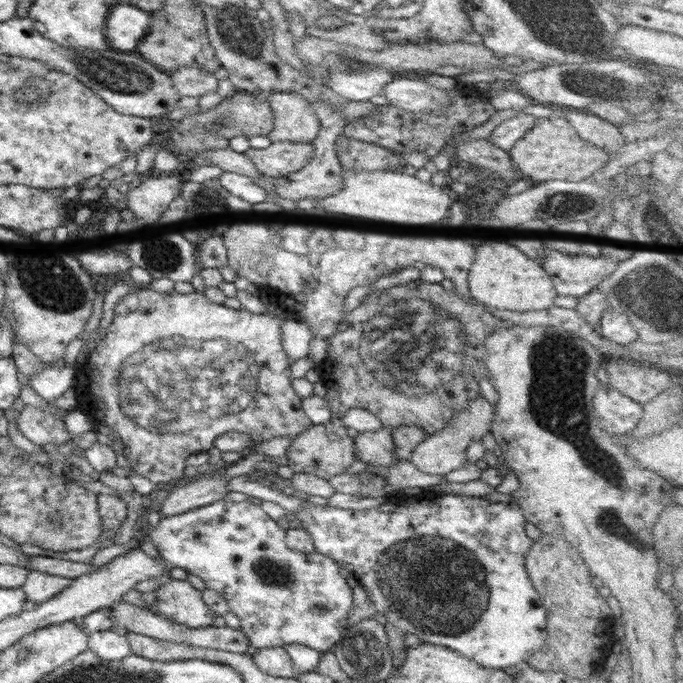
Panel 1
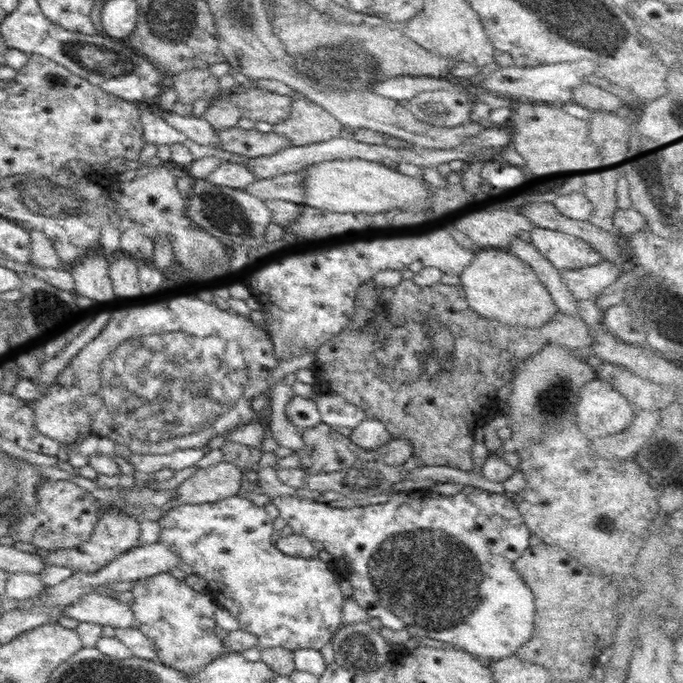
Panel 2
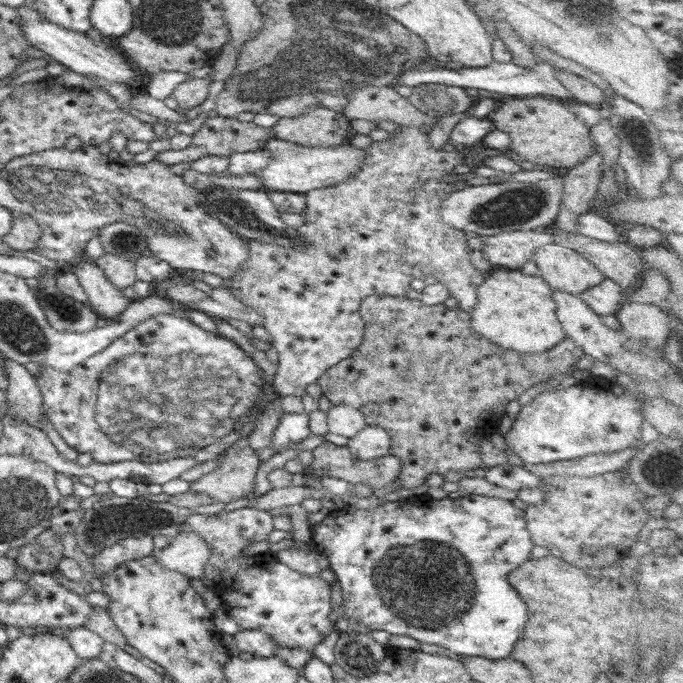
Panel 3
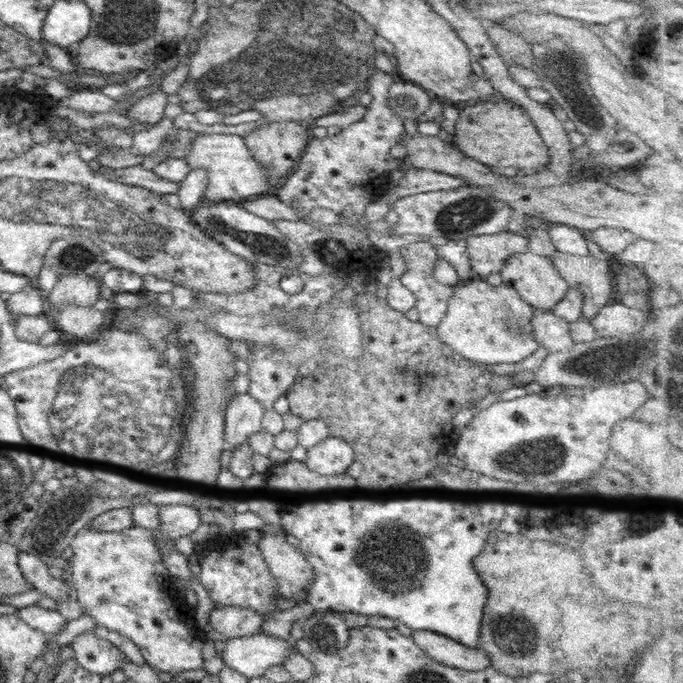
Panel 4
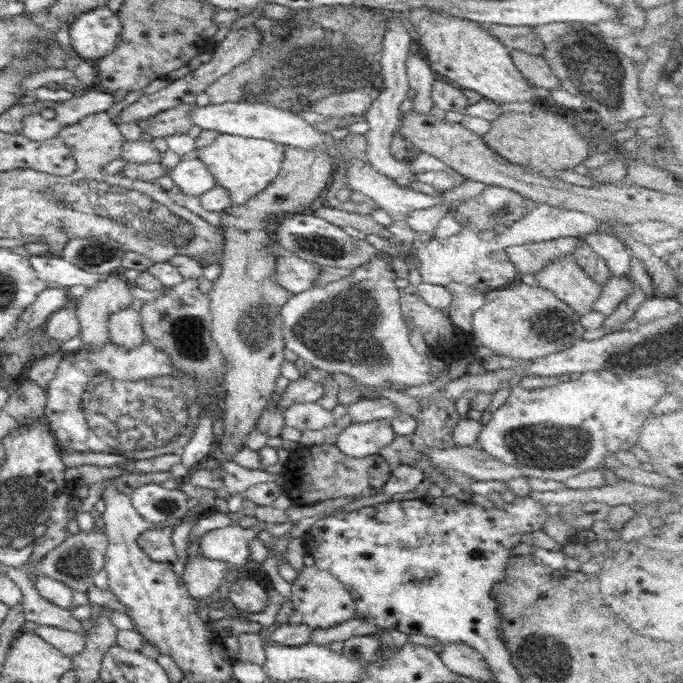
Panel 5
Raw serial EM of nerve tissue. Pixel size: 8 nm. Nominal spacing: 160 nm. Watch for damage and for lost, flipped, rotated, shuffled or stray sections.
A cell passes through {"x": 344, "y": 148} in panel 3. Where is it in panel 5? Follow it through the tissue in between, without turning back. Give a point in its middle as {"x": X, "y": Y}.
{"x": 244, "y": 167}

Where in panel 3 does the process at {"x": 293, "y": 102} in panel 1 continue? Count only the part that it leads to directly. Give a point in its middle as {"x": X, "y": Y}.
{"x": 322, "y": 128}

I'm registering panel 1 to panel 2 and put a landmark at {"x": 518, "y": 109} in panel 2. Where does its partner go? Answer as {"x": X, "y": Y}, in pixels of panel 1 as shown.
{"x": 514, "y": 114}

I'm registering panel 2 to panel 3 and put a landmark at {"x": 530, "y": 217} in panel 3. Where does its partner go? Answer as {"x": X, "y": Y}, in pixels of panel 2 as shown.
{"x": 524, "y": 202}

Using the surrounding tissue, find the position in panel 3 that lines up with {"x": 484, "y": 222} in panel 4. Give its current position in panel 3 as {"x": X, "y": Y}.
{"x": 520, "y": 219}

